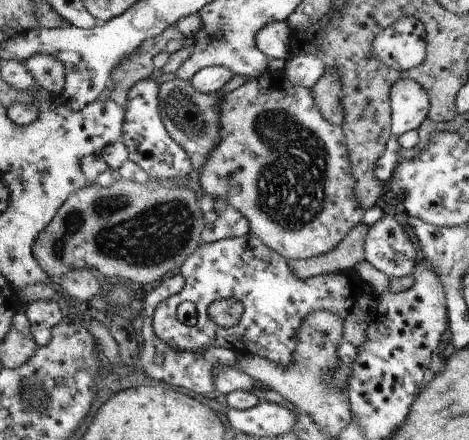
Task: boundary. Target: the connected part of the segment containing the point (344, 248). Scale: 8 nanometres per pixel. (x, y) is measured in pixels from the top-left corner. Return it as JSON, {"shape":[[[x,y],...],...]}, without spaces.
{"shape":[[[360,222],[335,250],[306,260],[289,260],[288,266],[297,279],[353,269],[353,266],[365,260],[364,241],[368,229],[368,224]]]}

